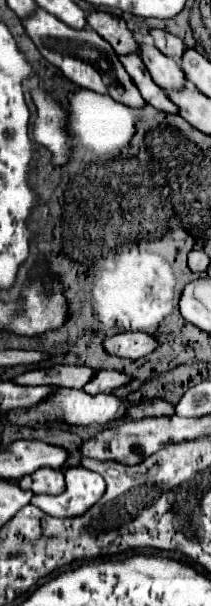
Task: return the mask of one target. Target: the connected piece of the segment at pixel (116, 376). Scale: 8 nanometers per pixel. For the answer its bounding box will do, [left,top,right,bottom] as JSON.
[85,370,131,394]

